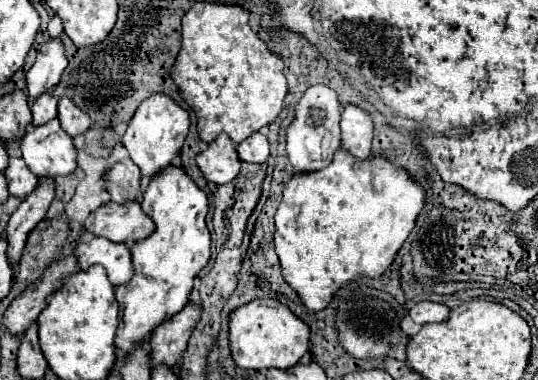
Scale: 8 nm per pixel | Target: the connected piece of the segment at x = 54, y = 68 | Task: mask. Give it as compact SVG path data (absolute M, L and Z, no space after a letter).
M50 38L42 46L34 66L26 74L28 96L38 98L40 94L44 94L52 86L56 86L60 82L60 76L62 76L66 64L68 64L68 60L66 60L62 42L58 38Z

